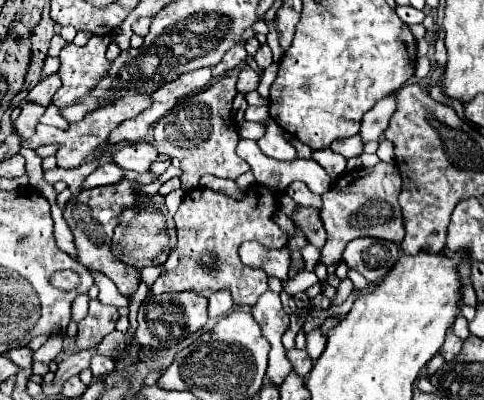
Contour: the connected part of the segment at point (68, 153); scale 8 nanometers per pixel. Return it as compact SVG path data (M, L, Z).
M127 95L127 97L119 97L119 99L111 99L107 103L107 107L101 107L99 111L91 111L91 115L85 115L85 119L81 121L75 121L69 125L67 131L63 129L57 129L57 127L51 127L51 125L37 125L37 131L31 139L25 139L23 141L23 147L29 147L29 149L37 149L41 145L59 145L59 151L57 151L57 165L63 167L63 169L77 169L81 167L81 163L95 155L99 149L103 149L107 143L109 143L109 133L119 127L125 119L131 119L131 117L137 117L141 111L145 111L147 107L151 105L151 95Z

